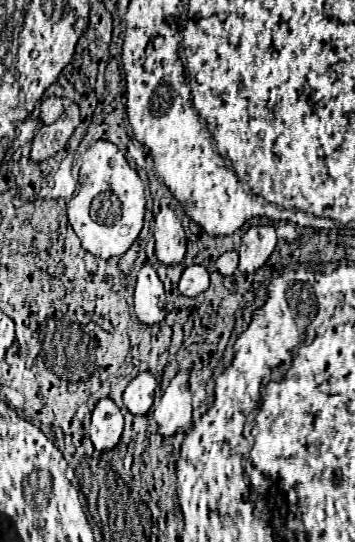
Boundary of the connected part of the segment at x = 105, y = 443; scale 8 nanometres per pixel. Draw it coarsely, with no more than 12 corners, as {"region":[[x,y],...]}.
{"region":[[101,398],[91,416],[95,450],[111,450],[123,432],[123,414]]}

